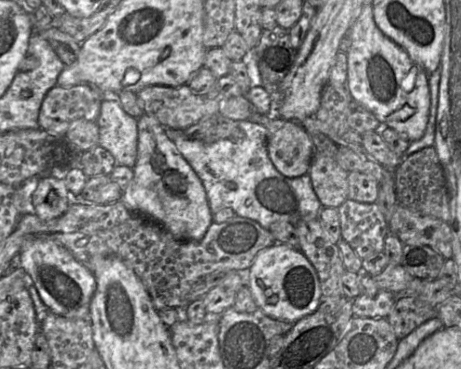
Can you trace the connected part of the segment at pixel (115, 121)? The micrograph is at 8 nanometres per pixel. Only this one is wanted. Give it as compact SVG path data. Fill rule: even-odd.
M103 100L100 115L96 120L99 127L98 145L106 149L115 159L117 165L134 168L137 160L138 125L137 118L127 114L119 101Z

